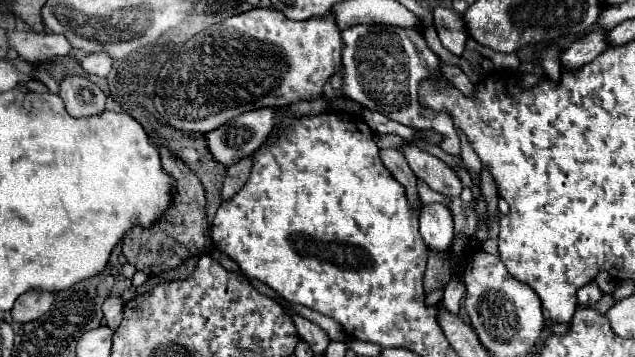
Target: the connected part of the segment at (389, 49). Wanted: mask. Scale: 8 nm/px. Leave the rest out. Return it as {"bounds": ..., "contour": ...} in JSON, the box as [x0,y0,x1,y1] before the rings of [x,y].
{"bounds":[343,26,461,156],"contour":[[[357,26],[343,30],[343,94],[369,110],[377,110],[391,120],[397,120],[405,126],[421,128],[421,130],[437,130],[443,136],[441,148],[451,156],[461,154],[461,140],[453,128],[453,120],[447,112],[433,112],[429,108],[421,108],[417,102],[417,86],[423,78],[437,72],[439,74],[439,58],[425,44],[423,34],[407,30],[409,38],[357,38]]]}

